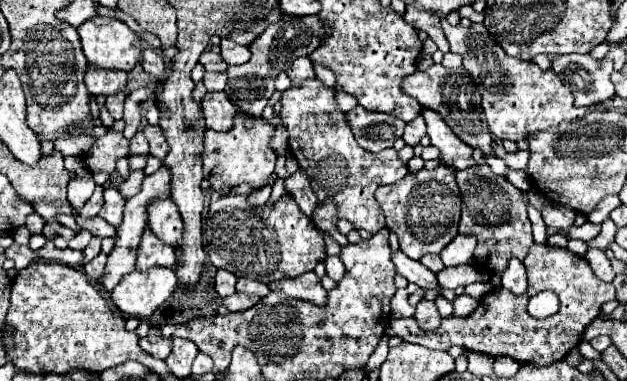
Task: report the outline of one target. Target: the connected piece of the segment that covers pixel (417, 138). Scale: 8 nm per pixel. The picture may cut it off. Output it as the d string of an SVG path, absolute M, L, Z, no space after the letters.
M418 115L414 121L406 123L406 131L402 135L402 139L406 141L406 145L418 145L422 141L422 137L426 135L426 125L424 125L424 119L422 115Z

